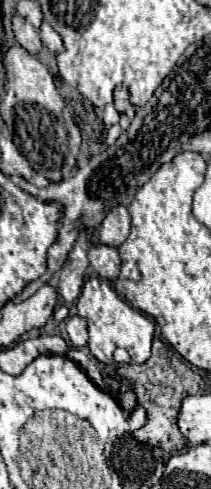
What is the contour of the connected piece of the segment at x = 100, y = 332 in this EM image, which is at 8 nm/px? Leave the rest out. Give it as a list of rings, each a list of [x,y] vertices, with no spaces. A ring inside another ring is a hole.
[[[90,277],[84,287],[82,293],[78,297],[78,315],[82,319],[86,319],[88,323],[88,347],[92,351],[92,355],[102,361],[104,365],[112,365],[112,353],[116,347],[124,347],[130,357],[132,363],[144,363],[150,357],[150,345],[154,339],[155,324],[140,311],[132,309],[126,301],[122,301],[118,297],[118,293],[112,289],[112,283],[108,279],[102,277]]]

